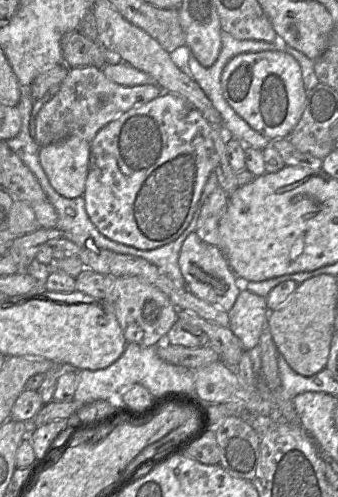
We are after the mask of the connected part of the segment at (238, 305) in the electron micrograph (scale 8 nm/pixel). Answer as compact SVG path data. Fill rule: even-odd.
M246 289L239 292L228 311L229 328L241 341L244 351L250 351L258 345L263 329L269 327L269 311L265 297Z

